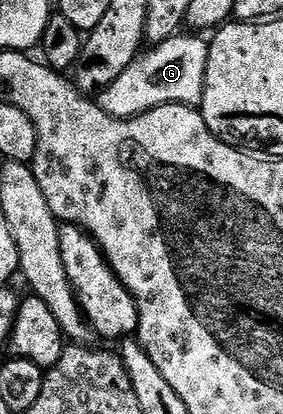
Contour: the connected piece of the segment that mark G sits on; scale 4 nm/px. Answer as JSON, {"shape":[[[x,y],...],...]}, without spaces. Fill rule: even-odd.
{"shape":[[[201,34],[185,35],[172,36],[167,38],[167,42],[142,51],[136,62],[127,66],[127,70],[123,70],[123,74],[119,74],[119,78],[100,93],[99,103],[103,111],[113,117],[129,119],[161,105],[200,105],[205,89],[209,40]]]}

